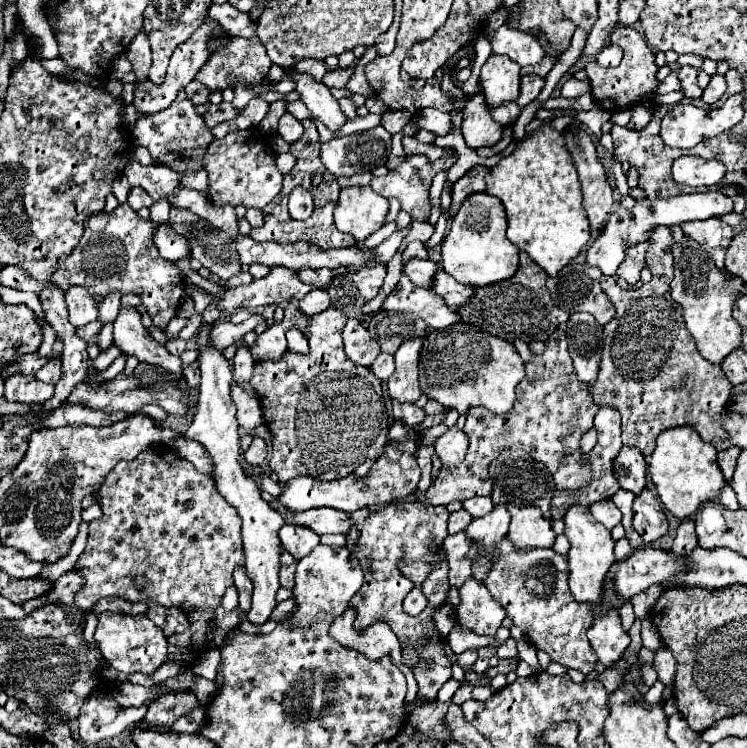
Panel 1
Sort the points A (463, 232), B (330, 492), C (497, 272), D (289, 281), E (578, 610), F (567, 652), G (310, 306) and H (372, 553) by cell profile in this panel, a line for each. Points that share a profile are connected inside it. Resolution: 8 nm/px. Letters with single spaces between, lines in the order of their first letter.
A C
B
D
E F
G
H

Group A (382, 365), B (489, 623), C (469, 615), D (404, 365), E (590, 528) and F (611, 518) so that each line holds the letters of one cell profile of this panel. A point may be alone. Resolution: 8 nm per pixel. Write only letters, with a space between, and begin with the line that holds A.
A
B C
D
E
F

